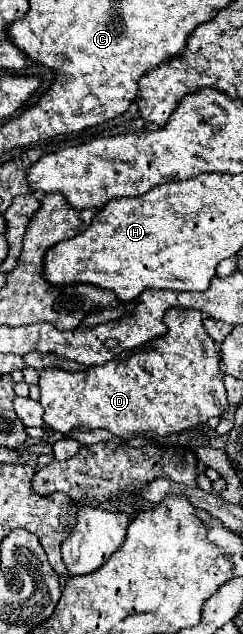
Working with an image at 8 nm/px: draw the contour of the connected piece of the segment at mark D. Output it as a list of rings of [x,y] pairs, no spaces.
[[[171,308],[165,314],[167,334],[137,346],[135,350],[127,350],[119,354],[115,360],[105,366],[87,368],[85,372],[65,372],[61,368],[43,368],[39,374],[41,388],[41,406],[45,410],[45,426],[69,434],[73,430],[91,432],[97,428],[105,428],[123,440],[131,440],[137,436],[169,436],[181,434],[191,426],[207,422],[209,418],[221,416],[227,410],[227,394],[223,386],[223,376],[219,368],[219,354],[215,342],[207,336],[203,328],[203,314],[197,310]]]

